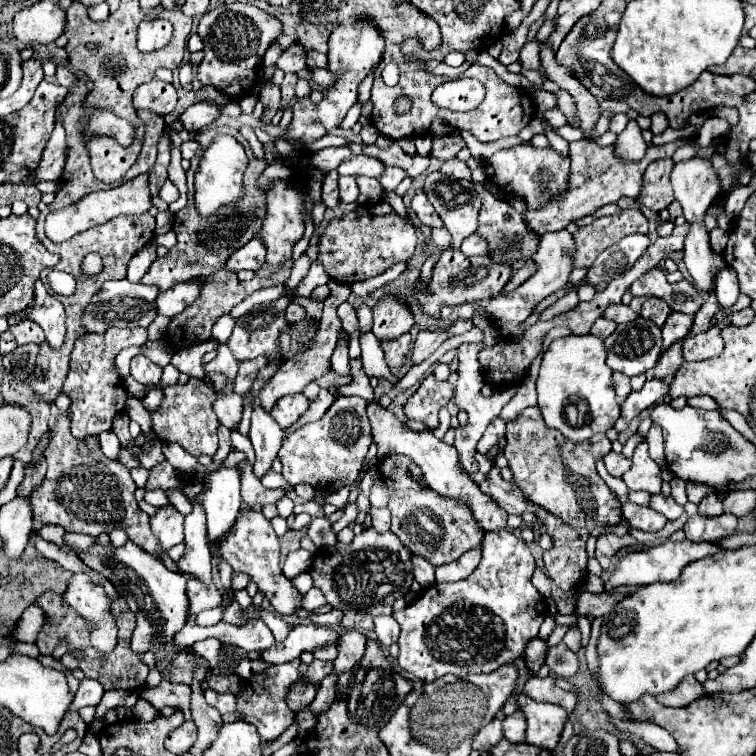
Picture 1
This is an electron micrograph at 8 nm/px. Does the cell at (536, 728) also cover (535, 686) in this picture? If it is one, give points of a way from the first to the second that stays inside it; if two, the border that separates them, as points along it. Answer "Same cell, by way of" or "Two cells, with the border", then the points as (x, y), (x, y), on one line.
Two cells, with the border (522, 693), (537, 702), (558, 705), (559, 708), (565, 709), (570, 713)

